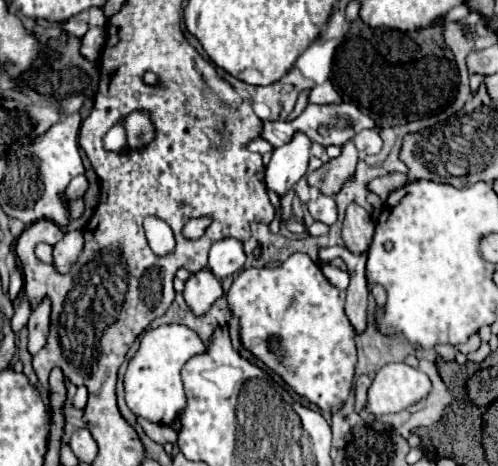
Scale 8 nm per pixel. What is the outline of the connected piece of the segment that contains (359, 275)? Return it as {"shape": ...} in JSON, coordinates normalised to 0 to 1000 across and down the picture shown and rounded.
{"shape":[[[647,530],[641,539],[643,567],[661,564],[661,549],[683,552],[699,569],[703,612],[695,620],[695,680],[715,719],[739,702],[739,616],[731,594],[735,547],[707,547],[695,530]]]}

